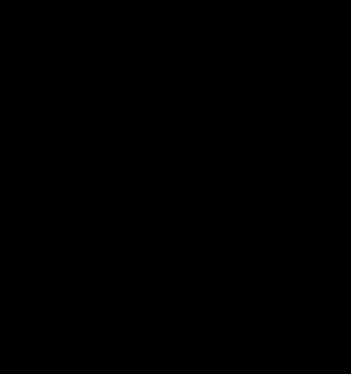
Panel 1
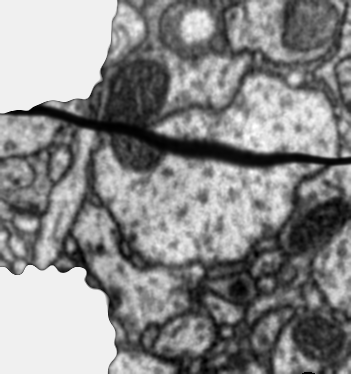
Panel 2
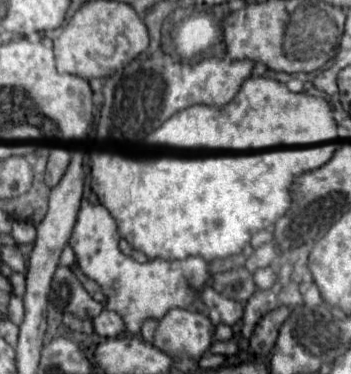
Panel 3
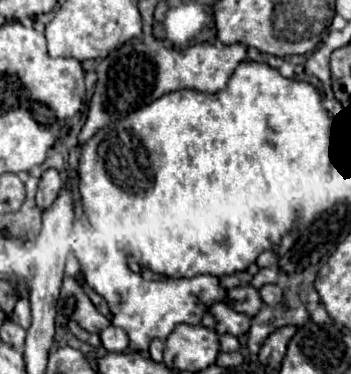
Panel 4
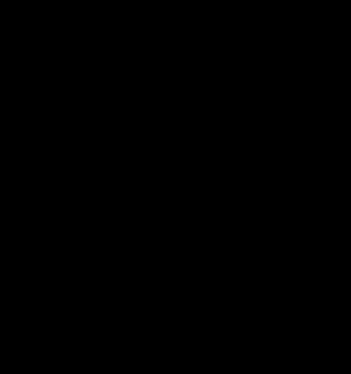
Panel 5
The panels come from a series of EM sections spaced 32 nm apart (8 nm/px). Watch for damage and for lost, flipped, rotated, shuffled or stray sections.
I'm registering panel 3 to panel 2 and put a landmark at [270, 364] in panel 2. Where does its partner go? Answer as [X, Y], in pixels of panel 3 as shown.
[269, 363]

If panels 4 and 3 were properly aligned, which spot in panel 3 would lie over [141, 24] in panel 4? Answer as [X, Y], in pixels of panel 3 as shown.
[149, 40]

